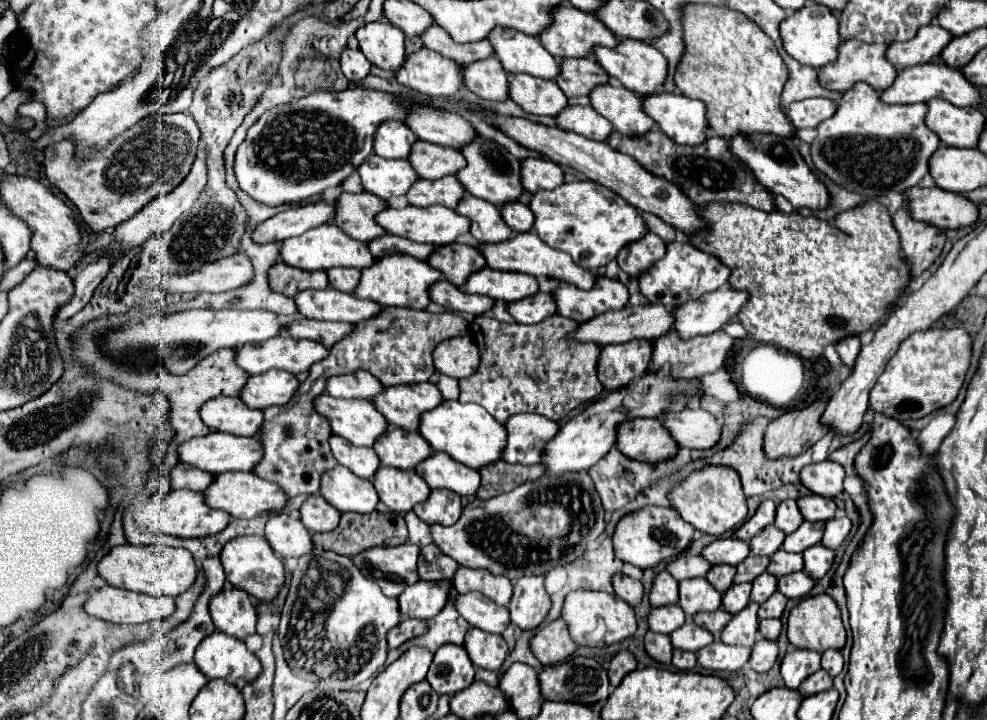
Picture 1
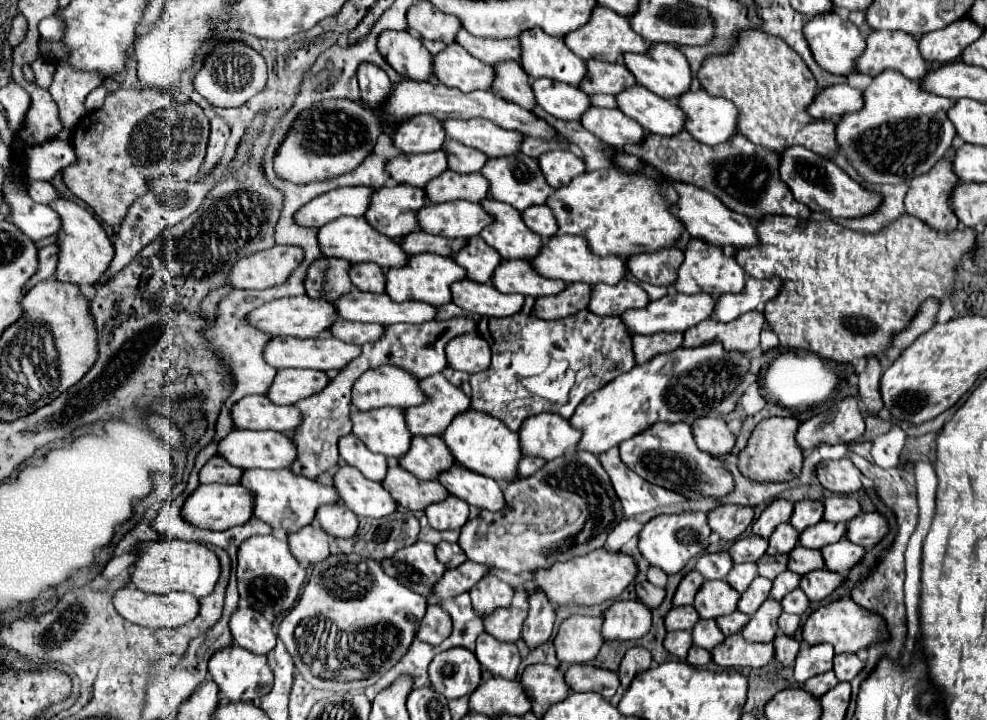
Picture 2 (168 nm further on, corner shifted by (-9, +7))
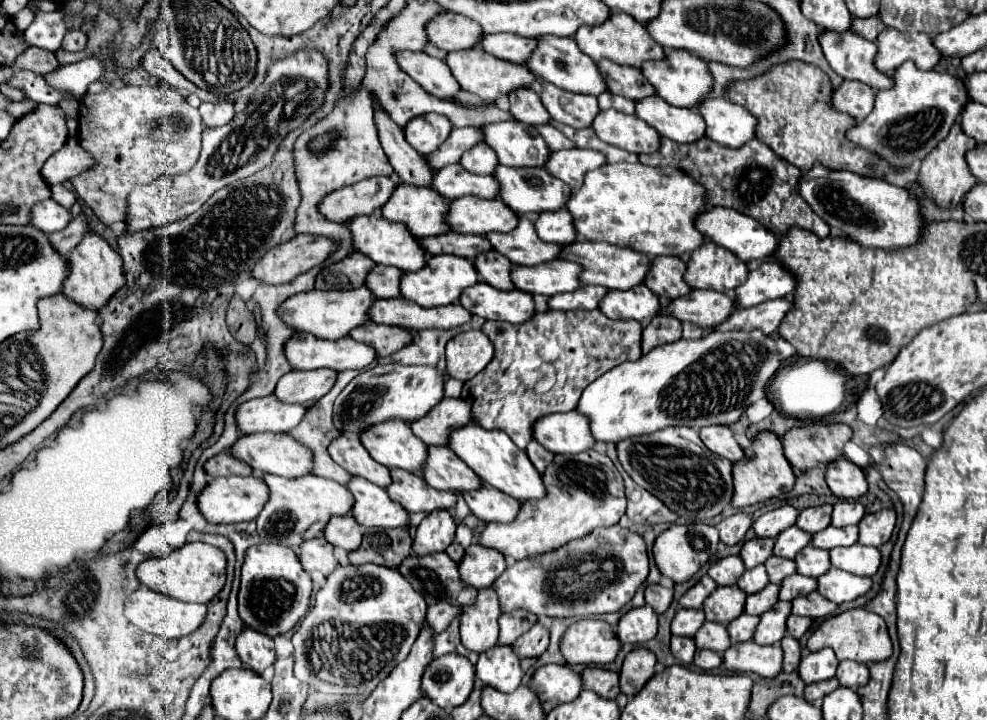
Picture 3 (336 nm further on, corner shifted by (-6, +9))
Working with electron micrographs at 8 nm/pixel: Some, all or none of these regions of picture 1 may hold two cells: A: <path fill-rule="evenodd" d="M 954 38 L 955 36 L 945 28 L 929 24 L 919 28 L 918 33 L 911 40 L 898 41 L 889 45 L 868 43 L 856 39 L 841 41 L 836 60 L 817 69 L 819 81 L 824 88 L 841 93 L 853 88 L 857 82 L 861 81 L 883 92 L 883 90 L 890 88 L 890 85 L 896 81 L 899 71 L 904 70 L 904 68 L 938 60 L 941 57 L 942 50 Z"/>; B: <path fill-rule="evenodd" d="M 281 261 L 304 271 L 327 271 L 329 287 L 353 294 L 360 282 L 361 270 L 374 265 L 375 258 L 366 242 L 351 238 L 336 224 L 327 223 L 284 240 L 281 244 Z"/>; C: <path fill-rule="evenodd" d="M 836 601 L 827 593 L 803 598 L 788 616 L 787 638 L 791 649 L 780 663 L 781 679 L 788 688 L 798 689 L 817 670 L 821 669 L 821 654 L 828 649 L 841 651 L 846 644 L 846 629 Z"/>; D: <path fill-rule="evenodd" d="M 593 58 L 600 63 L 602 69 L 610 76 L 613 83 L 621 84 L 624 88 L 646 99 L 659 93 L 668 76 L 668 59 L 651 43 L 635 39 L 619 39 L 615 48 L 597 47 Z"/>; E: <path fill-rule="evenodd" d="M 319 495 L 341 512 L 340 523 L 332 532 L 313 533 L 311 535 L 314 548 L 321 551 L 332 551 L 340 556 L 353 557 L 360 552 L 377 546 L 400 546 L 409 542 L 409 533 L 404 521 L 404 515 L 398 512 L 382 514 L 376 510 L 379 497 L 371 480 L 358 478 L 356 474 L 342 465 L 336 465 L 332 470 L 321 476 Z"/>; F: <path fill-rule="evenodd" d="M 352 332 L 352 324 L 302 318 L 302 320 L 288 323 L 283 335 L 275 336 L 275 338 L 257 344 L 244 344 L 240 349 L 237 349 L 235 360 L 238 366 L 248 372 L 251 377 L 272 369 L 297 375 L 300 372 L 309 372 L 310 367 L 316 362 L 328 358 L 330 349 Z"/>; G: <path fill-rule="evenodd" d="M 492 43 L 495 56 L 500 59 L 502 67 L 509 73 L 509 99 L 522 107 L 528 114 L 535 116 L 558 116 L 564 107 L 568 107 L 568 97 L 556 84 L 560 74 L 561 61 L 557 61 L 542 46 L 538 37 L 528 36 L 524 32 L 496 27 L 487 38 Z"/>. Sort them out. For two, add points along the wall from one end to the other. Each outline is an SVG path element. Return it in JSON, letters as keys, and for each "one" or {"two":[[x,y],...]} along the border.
{"A":{"two":[[888,45],[885,56],[898,71]]},"B":{"two":[[327,271],[334,266],[351,266],[356,267],[360,271]]},"C":{"two":[[792,648],[815,650],[820,654]]},"D":"one","E":{"two":[[375,510],[367,513],[355,511],[341,513]]},"F":{"two":[[285,334],[292,337],[315,340],[329,349]]},"G":{"two":[[509,75],[517,72],[527,73],[555,81]]}}

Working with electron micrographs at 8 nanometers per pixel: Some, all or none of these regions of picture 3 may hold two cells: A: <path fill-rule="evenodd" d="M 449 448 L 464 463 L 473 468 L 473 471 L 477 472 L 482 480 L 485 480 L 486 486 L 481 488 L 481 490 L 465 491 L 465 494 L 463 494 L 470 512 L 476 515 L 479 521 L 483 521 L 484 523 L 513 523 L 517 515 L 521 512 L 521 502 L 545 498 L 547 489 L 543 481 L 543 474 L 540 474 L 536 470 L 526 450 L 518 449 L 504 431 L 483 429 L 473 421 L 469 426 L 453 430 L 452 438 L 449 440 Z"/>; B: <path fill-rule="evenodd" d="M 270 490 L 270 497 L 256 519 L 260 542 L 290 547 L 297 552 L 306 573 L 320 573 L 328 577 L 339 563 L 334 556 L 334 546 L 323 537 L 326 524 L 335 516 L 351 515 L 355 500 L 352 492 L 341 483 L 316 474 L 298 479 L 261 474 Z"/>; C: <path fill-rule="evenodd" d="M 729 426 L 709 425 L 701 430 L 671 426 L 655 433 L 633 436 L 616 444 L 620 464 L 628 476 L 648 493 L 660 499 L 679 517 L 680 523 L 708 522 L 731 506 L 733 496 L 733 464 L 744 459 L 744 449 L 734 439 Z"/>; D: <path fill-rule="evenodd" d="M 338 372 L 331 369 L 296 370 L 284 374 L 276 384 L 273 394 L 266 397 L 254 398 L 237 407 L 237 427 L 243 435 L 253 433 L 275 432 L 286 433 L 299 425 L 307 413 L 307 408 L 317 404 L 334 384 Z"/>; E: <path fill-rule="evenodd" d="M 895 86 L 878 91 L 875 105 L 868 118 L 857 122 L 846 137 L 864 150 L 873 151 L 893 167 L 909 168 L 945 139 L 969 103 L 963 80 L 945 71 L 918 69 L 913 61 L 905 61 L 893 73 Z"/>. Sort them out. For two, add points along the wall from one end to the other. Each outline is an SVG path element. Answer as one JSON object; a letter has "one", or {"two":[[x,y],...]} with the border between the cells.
{"A":{"two":[[486,485],[489,484],[500,489],[521,501]]},"B":{"two":[[321,535],[303,541],[297,551]]},"C":{"two":[[699,430],[699,438],[710,450],[729,459],[733,463]]},"D":{"two":[[272,394],[283,402],[301,404],[306,408]]},"E":"one"}

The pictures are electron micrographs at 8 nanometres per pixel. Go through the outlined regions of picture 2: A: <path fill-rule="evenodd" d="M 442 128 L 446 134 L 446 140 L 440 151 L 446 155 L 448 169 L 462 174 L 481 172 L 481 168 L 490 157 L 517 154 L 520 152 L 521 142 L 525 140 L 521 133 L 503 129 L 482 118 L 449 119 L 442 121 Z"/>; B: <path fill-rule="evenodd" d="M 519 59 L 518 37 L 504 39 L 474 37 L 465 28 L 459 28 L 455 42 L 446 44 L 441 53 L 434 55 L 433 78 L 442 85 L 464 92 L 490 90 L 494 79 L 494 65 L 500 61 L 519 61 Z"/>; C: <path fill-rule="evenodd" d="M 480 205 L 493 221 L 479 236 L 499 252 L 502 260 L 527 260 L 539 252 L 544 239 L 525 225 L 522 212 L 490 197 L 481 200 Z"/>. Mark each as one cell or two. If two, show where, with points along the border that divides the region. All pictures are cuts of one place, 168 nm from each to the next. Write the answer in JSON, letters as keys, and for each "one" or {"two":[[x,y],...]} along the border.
{"A":{"two":[[446,138],[453,138],[469,147],[477,148],[487,158]]},"B":{"two":[[454,42],[460,44],[481,61],[493,66]]},"C":"one"}

